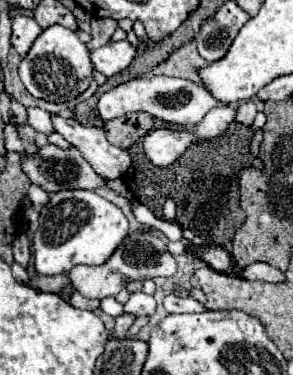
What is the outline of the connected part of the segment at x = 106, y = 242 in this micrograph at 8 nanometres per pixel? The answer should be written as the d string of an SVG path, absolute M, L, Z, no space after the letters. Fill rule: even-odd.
M59 191L51 193L49 203L39 211L39 227L33 235L33 261L39 275L69 273L73 265L99 265L111 257L111 251L119 247L129 233L123 211L99 197L95 191Z

